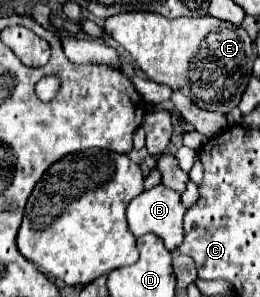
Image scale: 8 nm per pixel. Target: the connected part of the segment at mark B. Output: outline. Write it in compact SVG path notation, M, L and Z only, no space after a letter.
M163 184L153 186L151 190L141 192L137 198L133 198L127 206L127 222L129 222L129 230L135 236L143 236L143 234L155 234L159 238L163 238L165 246L173 252L181 242L183 242L183 214L185 214L185 206L181 204L181 194L165 188Z

